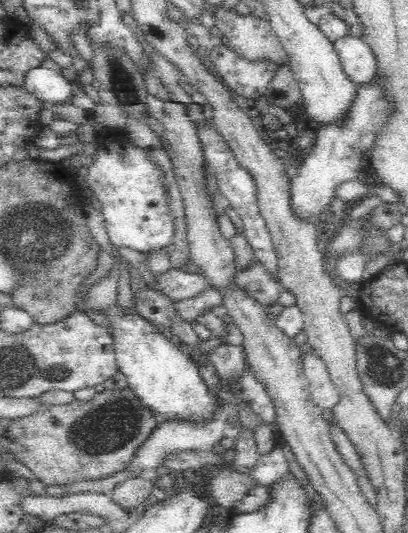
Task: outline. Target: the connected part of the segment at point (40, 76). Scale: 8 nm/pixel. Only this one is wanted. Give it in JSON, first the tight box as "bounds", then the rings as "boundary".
{"bounds":[24,67,74,106],"boundary":[[[39,67],[27,75],[24,89],[41,103],[53,103],[54,106],[71,104],[74,92],[72,82],[61,72]]]}

